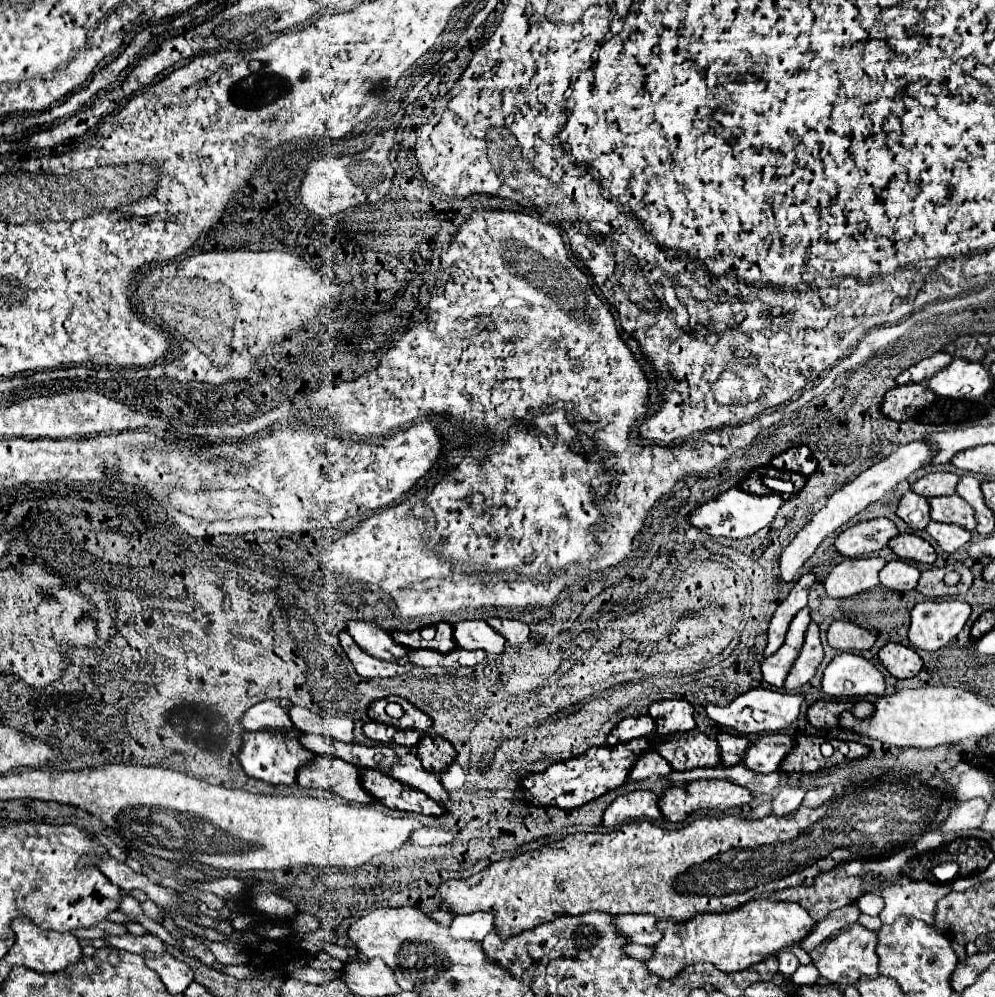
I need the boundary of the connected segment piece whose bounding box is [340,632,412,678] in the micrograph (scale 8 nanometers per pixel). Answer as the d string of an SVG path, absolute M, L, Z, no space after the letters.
M340 632L340 644L342 644L346 656L350 658L350 662L354 664L356 672L364 678L398 676L398 674L404 674L412 668L410 664L400 666L398 662L386 662L386 660L378 660L378 658L366 654L360 646L356 646L356 642L352 640L352 636L348 632Z

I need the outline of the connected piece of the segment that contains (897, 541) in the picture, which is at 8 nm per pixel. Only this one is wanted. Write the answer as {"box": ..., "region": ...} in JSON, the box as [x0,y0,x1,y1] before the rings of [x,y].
{"box":[888,534,936,564],"region":[[[898,534],[896,538],[892,538],[888,542],[888,546],[902,560],[924,562],[924,564],[932,564],[936,560],[934,548],[926,540],[922,540],[920,536],[914,536],[914,534]]]}

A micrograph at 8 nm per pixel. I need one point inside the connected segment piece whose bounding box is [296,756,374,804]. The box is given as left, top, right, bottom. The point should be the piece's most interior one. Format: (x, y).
(325, 772)

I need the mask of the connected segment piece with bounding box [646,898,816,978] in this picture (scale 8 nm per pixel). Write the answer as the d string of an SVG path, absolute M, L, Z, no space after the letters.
M758 898L732 914L704 914L692 918L692 922L662 918L660 930L664 930L664 938L654 946L654 956L646 960L646 966L660 978L674 978L684 966L694 962L710 962L722 972L738 972L786 948L798 946L812 932L814 924L816 922L800 904L772 898Z

